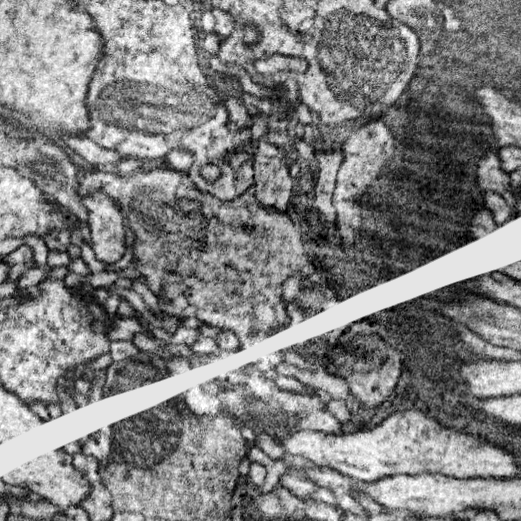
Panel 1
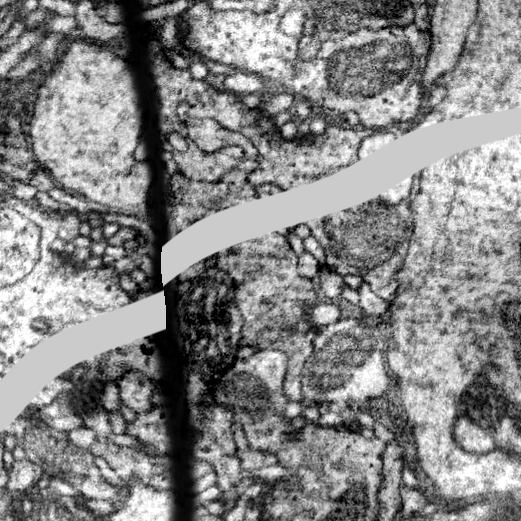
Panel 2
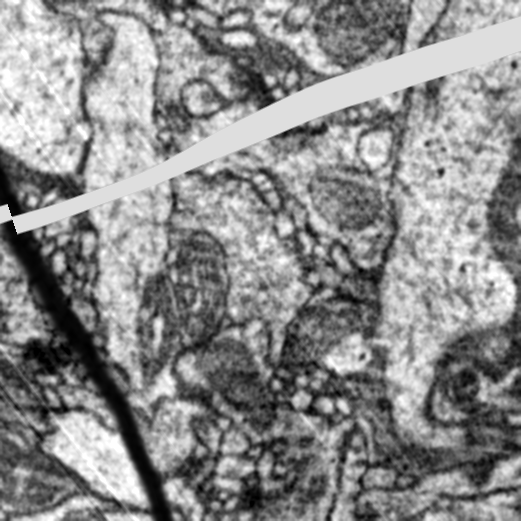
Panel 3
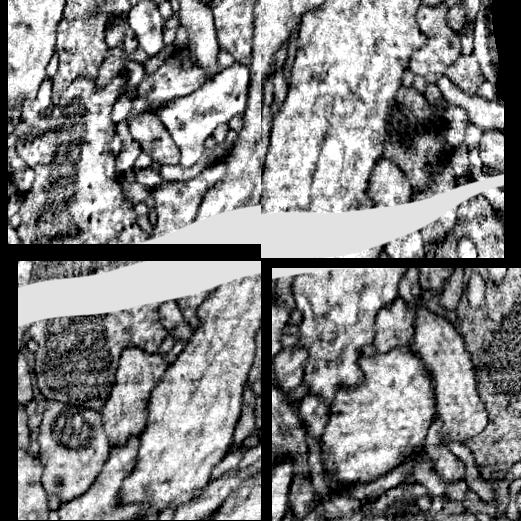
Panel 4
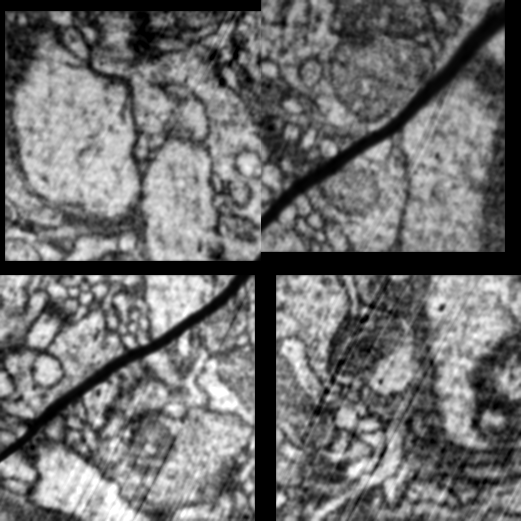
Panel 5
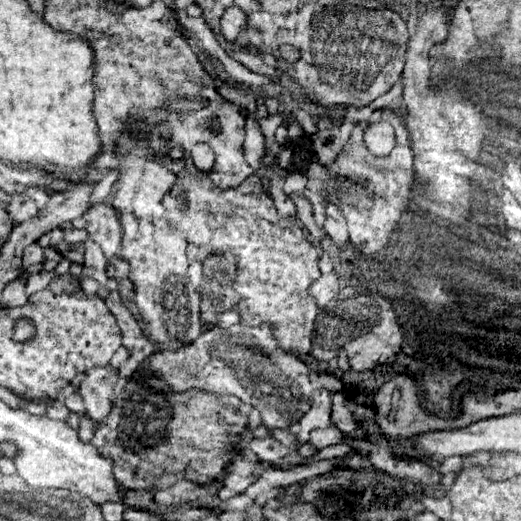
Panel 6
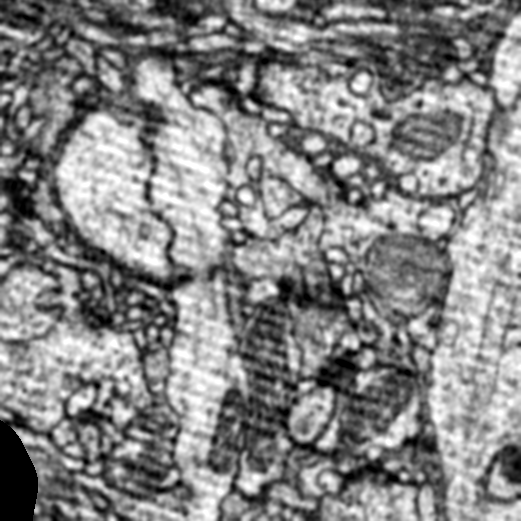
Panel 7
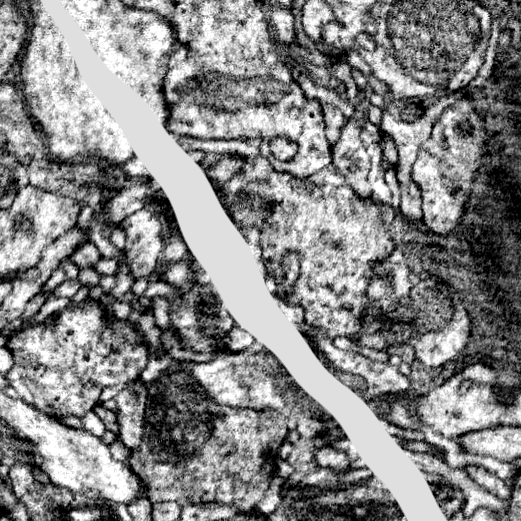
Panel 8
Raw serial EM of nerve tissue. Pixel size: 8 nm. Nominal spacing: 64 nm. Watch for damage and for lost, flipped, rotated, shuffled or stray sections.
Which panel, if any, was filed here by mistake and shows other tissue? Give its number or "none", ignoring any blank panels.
4

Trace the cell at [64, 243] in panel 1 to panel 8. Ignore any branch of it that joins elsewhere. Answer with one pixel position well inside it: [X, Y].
[90, 257]

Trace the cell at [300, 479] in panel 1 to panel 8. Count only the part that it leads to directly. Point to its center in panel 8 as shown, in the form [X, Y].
[331, 458]

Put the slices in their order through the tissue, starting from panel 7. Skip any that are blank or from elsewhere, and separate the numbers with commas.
7, 2, 3, 5, 6, 8, 1

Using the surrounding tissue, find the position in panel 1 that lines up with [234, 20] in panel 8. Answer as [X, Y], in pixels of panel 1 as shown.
[164, 37]

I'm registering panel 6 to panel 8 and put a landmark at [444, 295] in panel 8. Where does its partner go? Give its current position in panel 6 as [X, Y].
[373, 300]

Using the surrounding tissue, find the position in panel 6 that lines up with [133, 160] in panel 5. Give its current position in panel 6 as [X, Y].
[97, 124]

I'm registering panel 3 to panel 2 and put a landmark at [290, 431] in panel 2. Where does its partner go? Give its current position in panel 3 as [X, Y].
[264, 412]

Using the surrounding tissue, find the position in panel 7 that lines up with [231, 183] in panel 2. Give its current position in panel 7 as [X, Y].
[297, 248]

